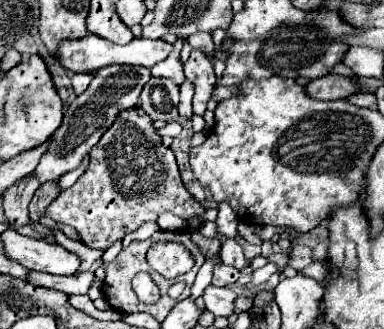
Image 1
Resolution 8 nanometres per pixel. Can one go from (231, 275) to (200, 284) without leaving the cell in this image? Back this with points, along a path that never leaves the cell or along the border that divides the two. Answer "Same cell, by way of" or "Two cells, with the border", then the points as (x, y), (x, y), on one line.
Two cells, with the border (212, 284), (214, 266), (216, 266), (218, 262), (222, 261)

